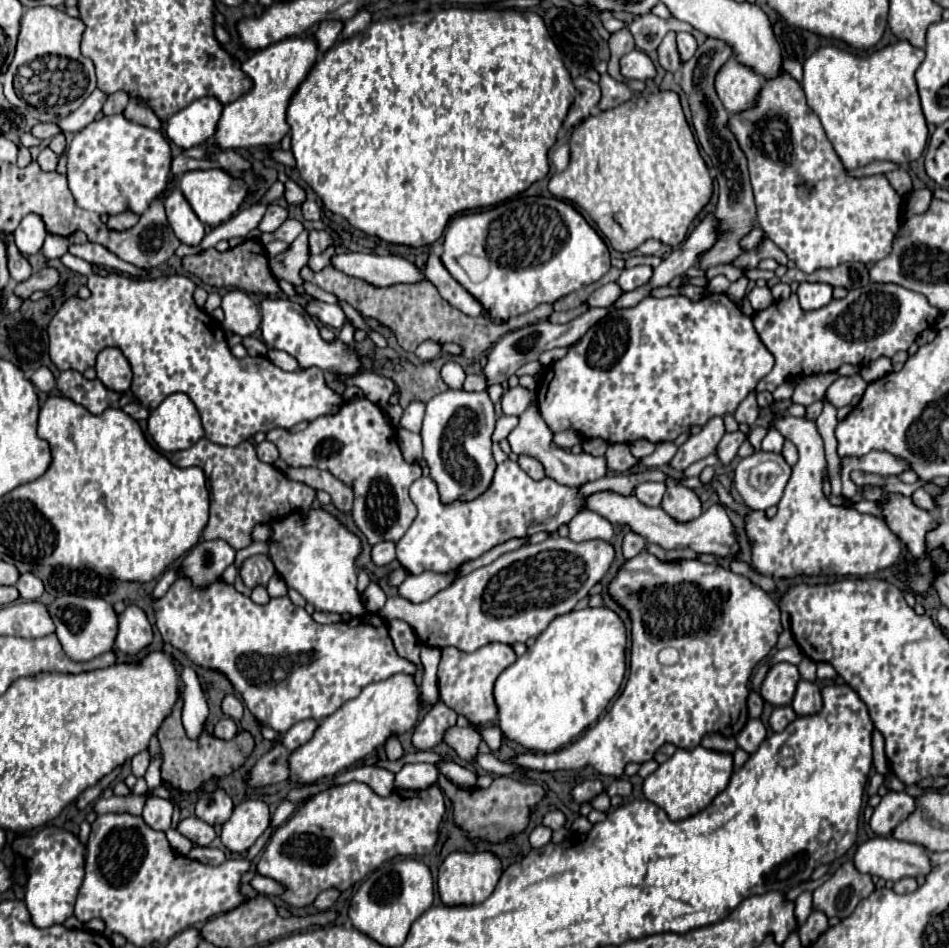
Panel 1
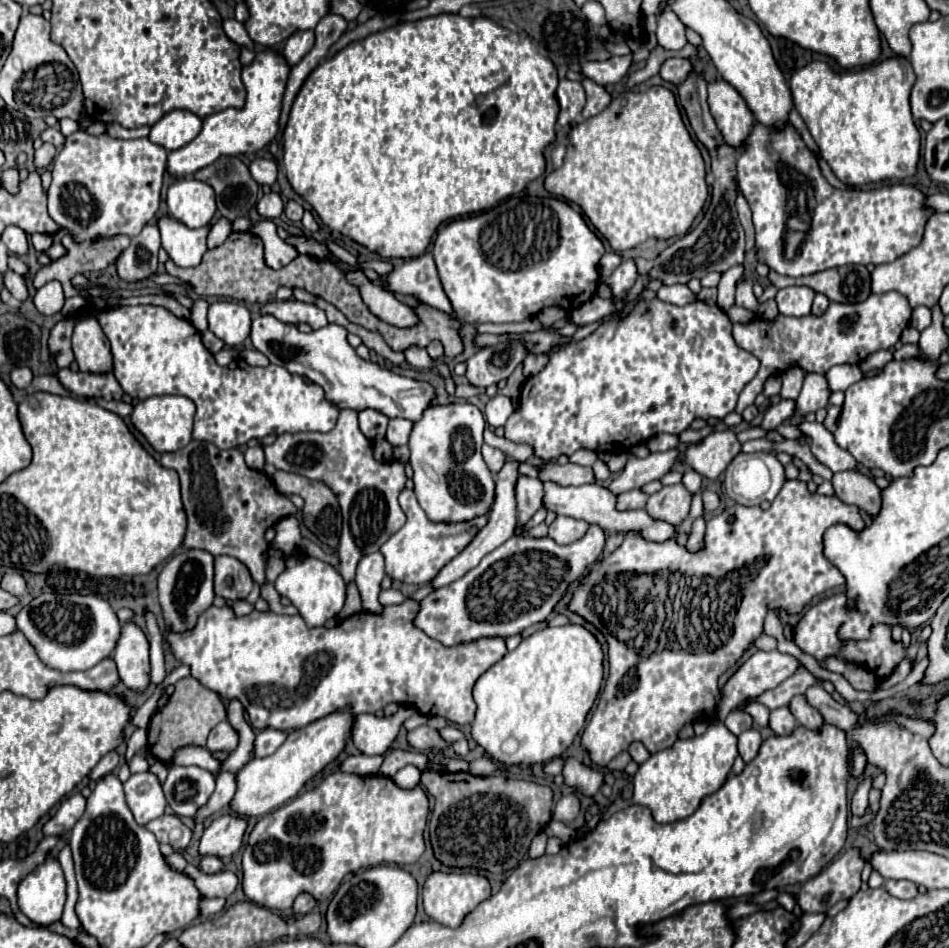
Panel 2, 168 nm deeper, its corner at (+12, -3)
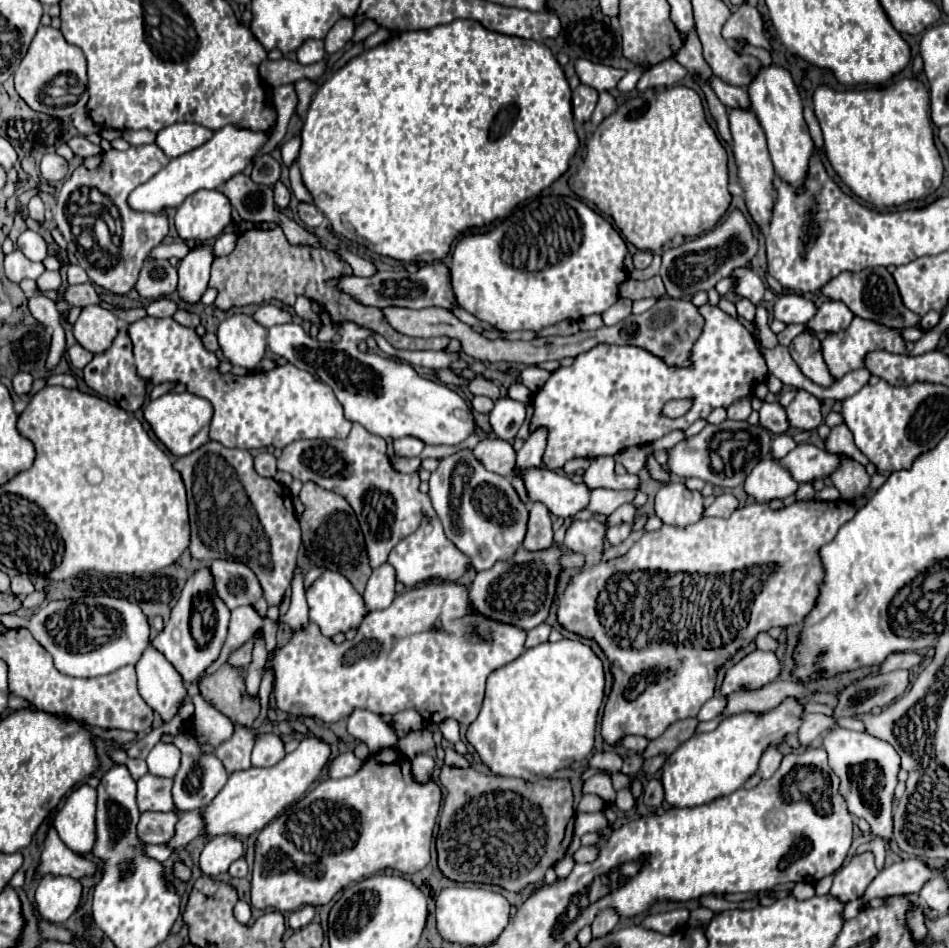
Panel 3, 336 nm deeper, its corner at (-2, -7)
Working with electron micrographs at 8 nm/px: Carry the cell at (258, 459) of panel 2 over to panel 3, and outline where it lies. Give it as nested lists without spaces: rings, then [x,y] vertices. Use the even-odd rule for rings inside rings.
[[[262,451],[254,457],[254,465],[256,465],[256,471],[262,475],[262,477],[274,477],[276,475],[276,457],[268,451]]]

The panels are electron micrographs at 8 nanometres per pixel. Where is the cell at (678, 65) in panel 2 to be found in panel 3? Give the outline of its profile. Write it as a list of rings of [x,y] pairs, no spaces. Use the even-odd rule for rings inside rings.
[[[710,75],[710,77],[708,77],[708,85],[714,89],[714,93],[718,95],[718,99],[720,99],[726,107],[750,107],[746,89],[736,87],[736,85],[730,85],[730,83],[722,81],[722,79],[716,77],[716,75]]]

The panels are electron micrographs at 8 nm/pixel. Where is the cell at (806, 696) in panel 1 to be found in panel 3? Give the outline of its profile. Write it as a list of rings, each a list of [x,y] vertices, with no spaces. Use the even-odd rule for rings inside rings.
[[[830,729],[824,737],[824,749],[828,753],[830,767],[840,775],[840,793],[846,797],[848,811],[870,823],[872,835],[890,839],[892,835],[892,801],[894,801],[894,787],[896,787],[896,773],[900,757],[896,755],[894,747],[872,737],[866,733],[850,731],[850,729]]]

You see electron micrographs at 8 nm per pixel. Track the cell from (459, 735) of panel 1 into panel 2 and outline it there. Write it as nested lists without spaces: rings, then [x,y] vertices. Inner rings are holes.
[[[422,725],[414,731],[408,731],[408,743],[416,751],[434,751],[434,749],[444,749],[448,743],[438,735],[436,729]]]

